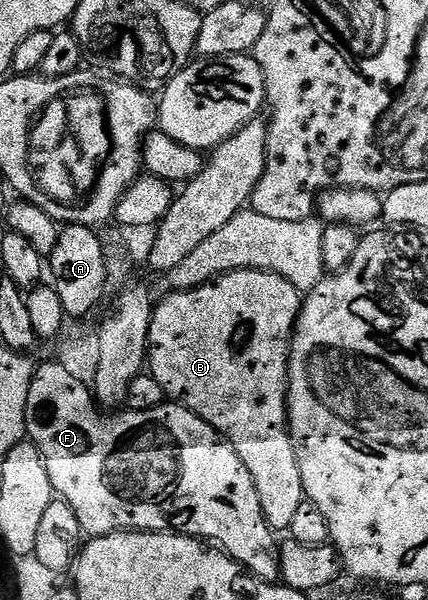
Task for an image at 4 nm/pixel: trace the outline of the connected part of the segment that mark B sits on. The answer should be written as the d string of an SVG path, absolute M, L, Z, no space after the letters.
M235 269L232 273L223 273L215 277L206 285L199 285L197 289L174 291L169 295L171 297L164 298L159 305L157 302L152 309L148 346L149 376L154 377L156 383L160 383L160 387L171 402L200 415L204 423L212 426L222 436L223 441L227 441L234 448L236 455L240 455L240 463L248 467L252 475L252 483L256 483L256 495L260 495L260 511L264 511L264 519L268 527L273 529L275 534L285 534L292 527L292 519L296 516L300 503L306 500L304 483L300 479L300 463L296 463L296 451L292 447L286 412L286 375L290 362L290 340L294 338L294 325L298 322L298 313L302 310L303 294L299 293L296 287L292 287L288 279L280 279L280 275L272 275L259 269Z

